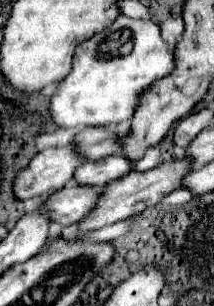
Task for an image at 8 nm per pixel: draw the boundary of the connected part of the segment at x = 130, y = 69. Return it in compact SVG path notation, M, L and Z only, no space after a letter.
M118 16L112 26L76 48L72 72L50 98L50 116L60 128L122 124L132 118L140 94L172 70L174 56L160 36L160 26L154 20Z

